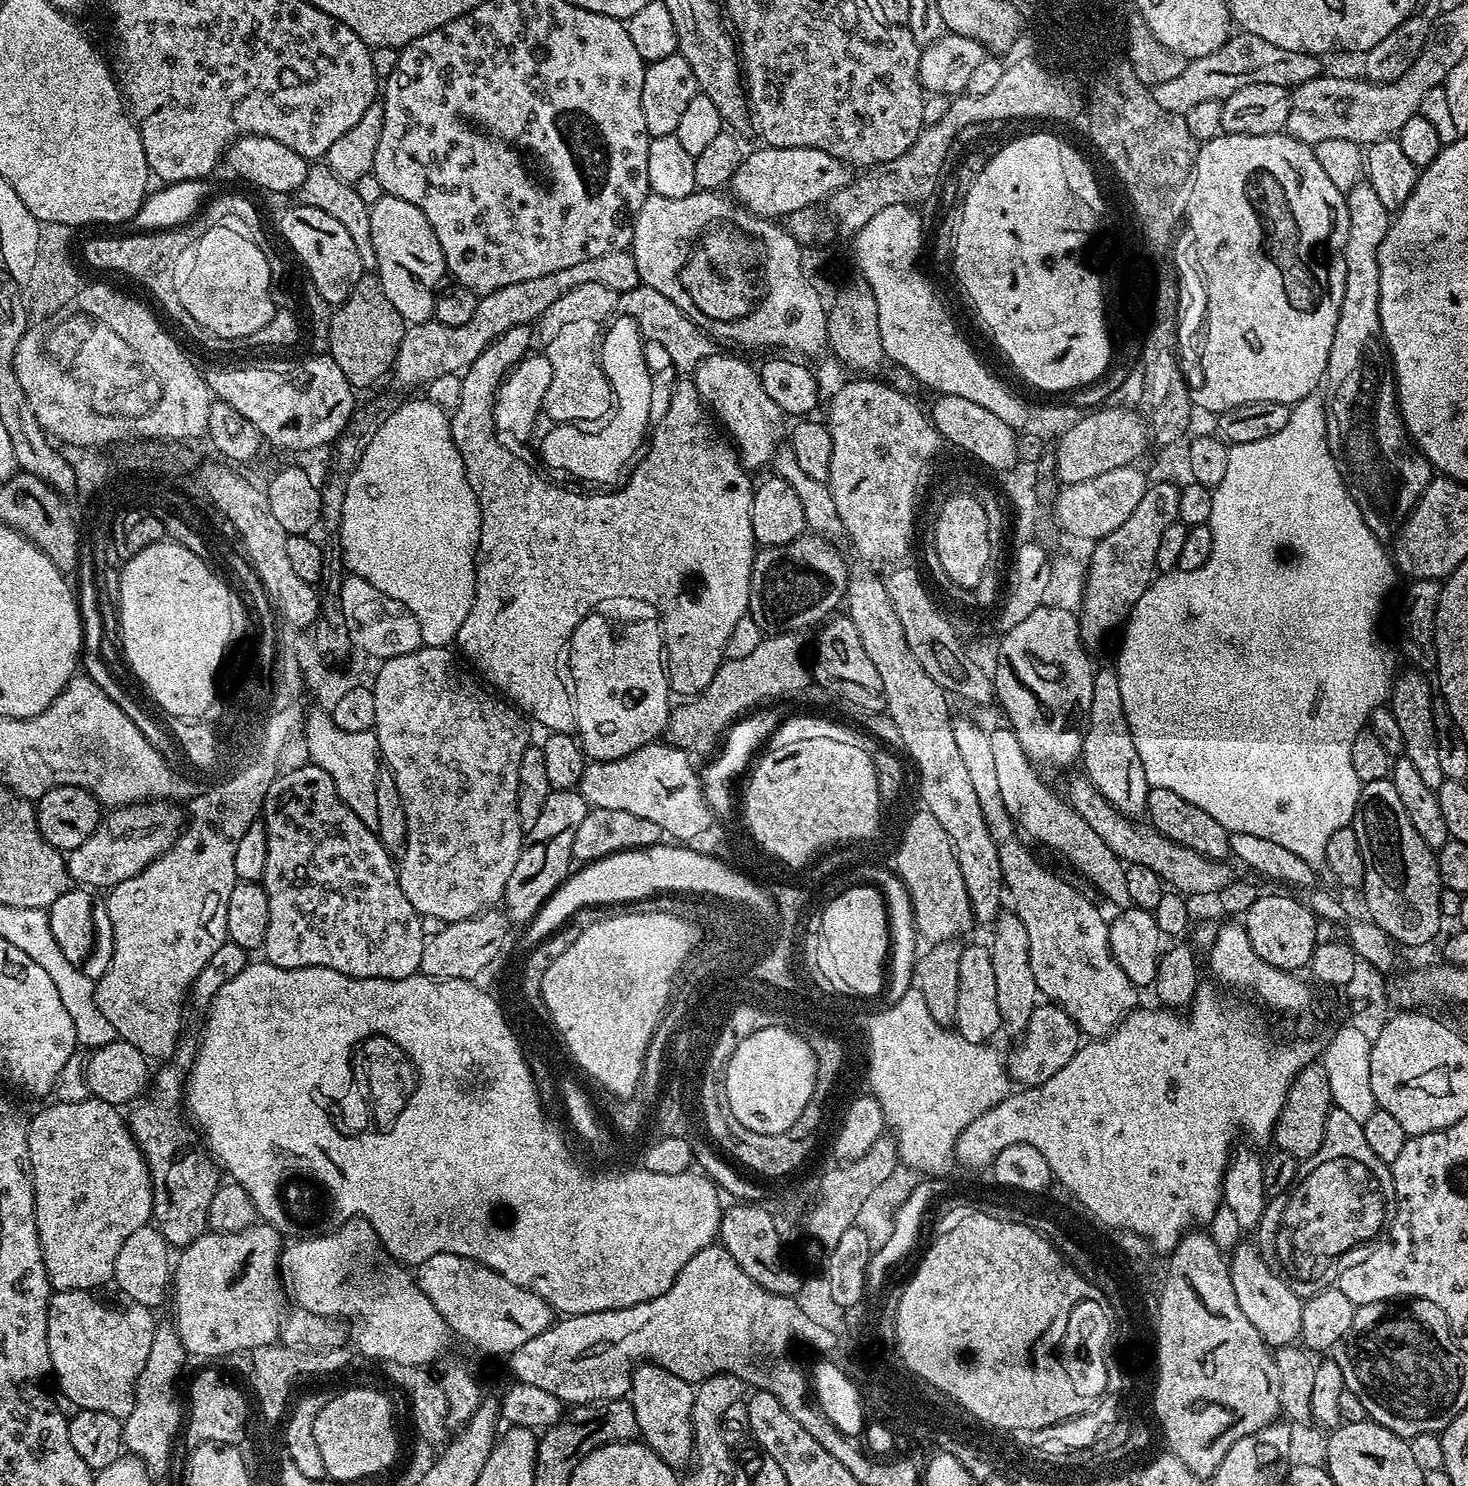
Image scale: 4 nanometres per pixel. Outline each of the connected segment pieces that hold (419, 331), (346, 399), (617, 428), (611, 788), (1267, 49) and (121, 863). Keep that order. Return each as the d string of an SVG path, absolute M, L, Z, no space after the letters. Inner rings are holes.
M620 249L578 262L553 274L544 274L542 278L526 279L511 286L502 286L480 296L479 304L474 310L474 317L461 326L446 326L435 318L425 323L409 325L399 344L398 354L392 367L393 377L404 386L424 386L442 374L461 373L468 368L482 350L514 325L531 325L542 313L558 302L559 298L576 290L588 282L600 282L610 286L618 294L641 285L640 275L634 263L631 251Z
M309 355L309 360L304 360L300 364L300 368L216 368L211 373L207 373L208 389L212 392L215 399L220 400L228 406L234 406L234 410L238 410L238 414L242 414L242 418L247 418L249 422L254 422L254 426L259 430L261 437L265 441L268 440L276 448L285 448L288 452L308 452L311 448L320 448L323 444L331 445L340 437L340 433L347 427L352 420L356 408L356 396L354 386L346 378L346 374L342 374L342 370L338 366L338 362L334 362L332 357L323 355Z
M617 315L603 329L601 366L612 376L611 384L615 385L618 394L615 411L596 428L601 427L597 432L583 432L583 427L571 423L557 423L550 427L552 429L545 434L544 441L540 444L540 452L550 467L557 468L560 472L569 472L576 480L597 480L600 483L597 485L600 486L612 486L621 479L620 471L624 467L627 469L637 453L645 447L650 421L653 419L652 376L648 373L644 346L646 347L646 340L634 318Z
M653 742L626 754L617 760L594 760L588 762L578 785L580 797L589 806L602 810L627 810L629 814L638 814L638 818L647 818L664 831L665 837L676 842L691 842L696 834L713 824L711 806L704 797L703 782L698 768L692 765L693 757L682 748L675 748L667 742Z
M1241 31L1239 34L1229 35L1228 41L1218 50L1214 50L1214 54L1188 60L1182 74L1168 82L1162 82L1151 91L1163 110L1186 113L1192 107L1198 106L1198 102L1223 102L1230 98L1230 94L1242 90L1242 86L1269 84L1291 90L1302 86L1302 82L1310 82L1310 78L1321 75L1321 72L1320 57L1312 56L1309 52L1286 50L1283 46L1266 42L1266 38L1258 38L1254 34Z
M168 802L128 804L125 808L111 809L90 838L67 853L69 881L92 890L111 890L118 882L126 882L126 878L134 878L134 874L146 870L182 831L181 809L179 812L174 805L164 803Z

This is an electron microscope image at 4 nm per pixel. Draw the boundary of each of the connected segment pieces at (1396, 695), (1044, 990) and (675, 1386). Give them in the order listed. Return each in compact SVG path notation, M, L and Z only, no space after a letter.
M1406 668L1402 674L1397 673L1389 692L1388 707L1394 714L1398 730L1402 733L1405 759L1417 767L1422 782L1432 791L1436 791L1445 778L1442 774L1442 766L1439 765L1437 730L1434 726L1432 704L1434 690L1433 687L1431 690L1427 680L1429 679L1422 672L1413 668Z
M960 717L953 721L952 729L958 750L961 751L962 762L969 771L974 794L978 794L978 804L982 809L982 816L986 820L987 829L990 830L990 836L994 839L995 846L998 847L998 858L1002 867L1005 889L1009 899L1014 902L1013 911L1021 918L1029 935L1030 965L1039 993L1045 999L1064 1008L1085 1037L1100 1039L1108 1036L1114 1028L1119 1027L1125 1016L1133 1011L1140 1001L1138 1001L1137 985L1128 979L1116 960L1112 958L1109 950L1107 917L1104 918L1101 912L1072 885L1046 870L1020 840L1021 835L1017 823L1009 814L1002 799L989 731L976 720L960 719Z
M641 1362L635 1365L630 1403L634 1418L638 1418L640 1436L658 1458L677 1470L687 1469L694 1455L692 1411L695 1397L693 1385L678 1378L678 1374L670 1374L670 1370L659 1368L657 1364Z

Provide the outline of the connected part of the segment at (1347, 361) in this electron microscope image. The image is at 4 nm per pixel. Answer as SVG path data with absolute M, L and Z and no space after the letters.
M1367 182L1354 185L1346 193L1346 199L1350 218L1344 247L1346 286L1338 314L1338 326L1334 330L1334 342L1330 346L1328 371L1324 373L1322 381L1323 387L1328 387L1324 405L1326 438L1330 454L1336 460L1344 484L1354 498L1366 526L1375 536L1392 538L1405 518L1412 513L1412 507L1418 502L1426 486L1434 479L1434 469L1430 461L1413 447L1408 431L1404 429L1400 405L1396 403L1396 378L1392 375L1388 347L1384 345L1382 322L1378 314L1378 250L1382 246L1382 238L1386 238L1390 214Z

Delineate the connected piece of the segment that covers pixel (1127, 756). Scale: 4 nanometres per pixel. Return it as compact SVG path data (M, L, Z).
M1112 666L1097 667L1092 673L1092 697L1084 729L1083 764L1090 783L1118 811L1133 818L1147 813L1150 785L1146 770L1142 770L1142 758L1138 758L1138 746L1134 746L1134 738L1130 734L1130 722L1126 722L1126 710L1122 710L1122 686Z

